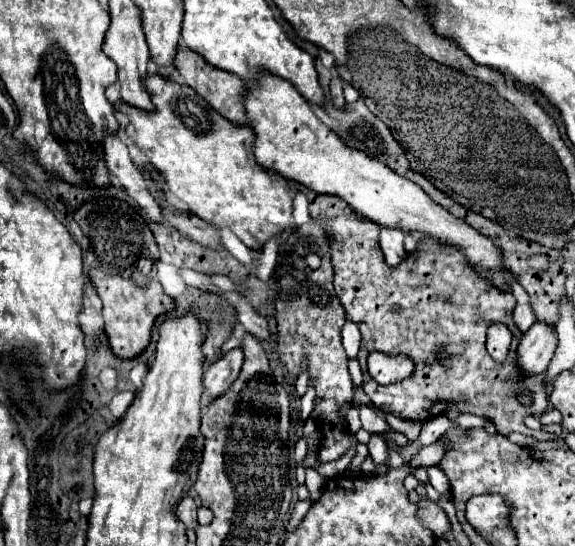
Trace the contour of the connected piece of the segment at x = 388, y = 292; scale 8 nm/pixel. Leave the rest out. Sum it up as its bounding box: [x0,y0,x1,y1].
[304,188,546,436]

